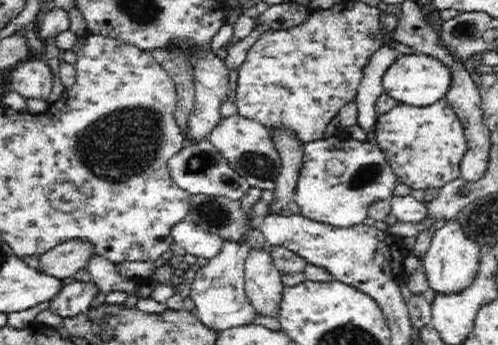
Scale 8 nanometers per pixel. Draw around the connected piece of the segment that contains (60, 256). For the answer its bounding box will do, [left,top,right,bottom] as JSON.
[39,242,95,279]

